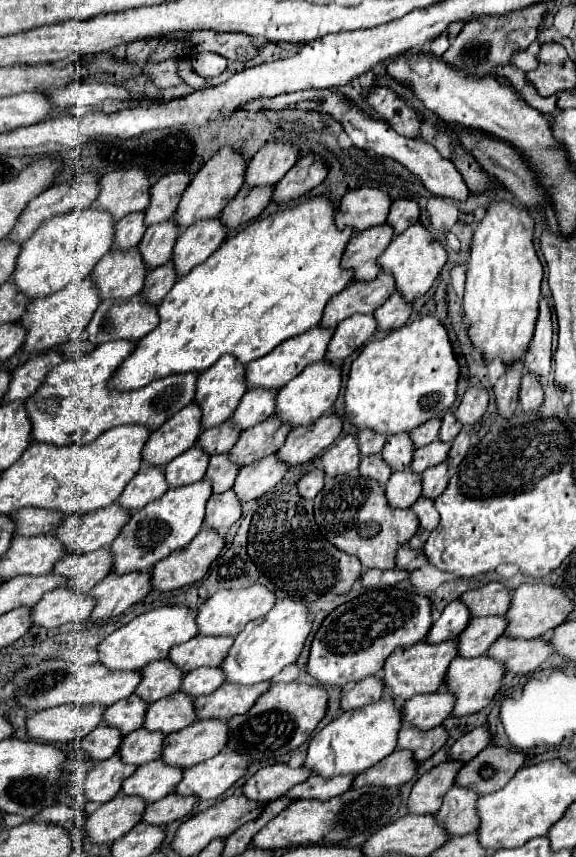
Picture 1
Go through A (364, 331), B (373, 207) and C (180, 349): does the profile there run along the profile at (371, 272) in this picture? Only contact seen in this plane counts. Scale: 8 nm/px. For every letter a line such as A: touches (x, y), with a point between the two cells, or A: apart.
A: apart
B: touches (370, 227)
C: touches (342, 257)

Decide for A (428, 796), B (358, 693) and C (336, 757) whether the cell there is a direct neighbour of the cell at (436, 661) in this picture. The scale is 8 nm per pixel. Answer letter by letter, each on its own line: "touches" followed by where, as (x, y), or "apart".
A: apart
B: touches (384, 682)
C: touches (394, 699)

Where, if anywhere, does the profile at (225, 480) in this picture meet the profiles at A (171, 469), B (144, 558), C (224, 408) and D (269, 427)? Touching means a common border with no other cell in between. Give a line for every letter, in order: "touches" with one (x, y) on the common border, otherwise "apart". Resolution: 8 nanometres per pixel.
A: touches (207, 466)
B: touches (210, 482)
C: apart
D: touches (234, 460)

